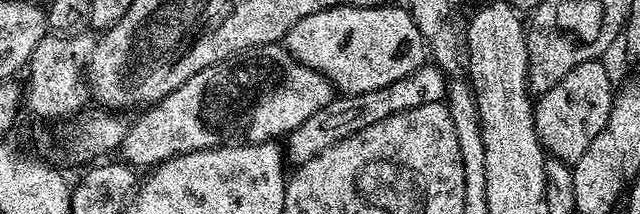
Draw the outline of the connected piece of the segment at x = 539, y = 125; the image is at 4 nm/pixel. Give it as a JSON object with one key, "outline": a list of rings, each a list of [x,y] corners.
{"outline":[[[600,60],[579,63],[579,67],[575,67],[575,71],[567,71],[567,75],[563,75],[563,79],[559,79],[559,83],[555,83],[555,87],[551,87],[536,98],[533,107],[535,131],[548,156],[558,157],[566,163],[575,163],[581,158],[583,151],[587,151],[591,147],[595,135],[599,135],[603,131],[603,127],[611,115],[615,88],[613,89],[613,81],[609,78],[608,71],[601,64]]]}

